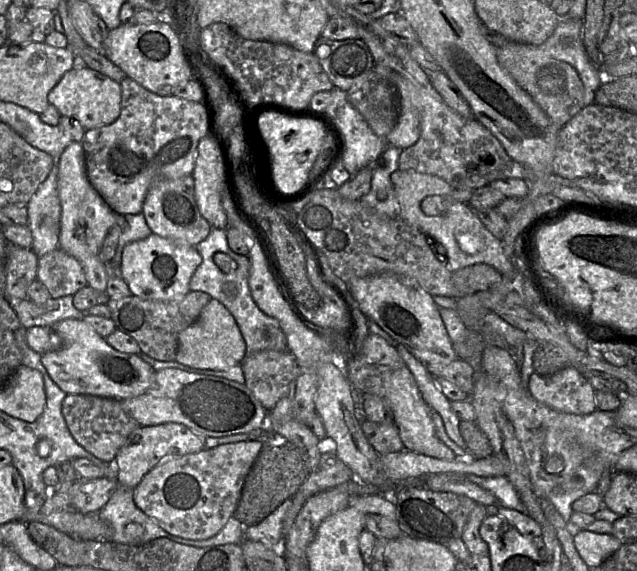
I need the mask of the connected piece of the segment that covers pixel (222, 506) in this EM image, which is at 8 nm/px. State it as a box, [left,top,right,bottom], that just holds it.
[134,441,262,540]

